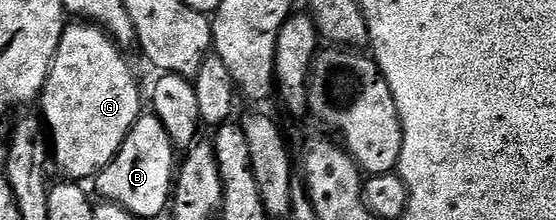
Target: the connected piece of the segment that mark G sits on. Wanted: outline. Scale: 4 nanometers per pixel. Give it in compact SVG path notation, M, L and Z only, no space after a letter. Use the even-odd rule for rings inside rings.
M91 22L77 23L81 24L68 23L64 27L59 49L51 63L51 74L47 78L45 89L45 101L48 104L45 124L53 137L54 163L55 160L59 163L60 170L67 175L64 177L75 182L87 182L87 179L90 181L109 167L111 160L120 152L126 136L139 120L143 96L139 93L139 80L135 77L130 62L119 53L118 46L106 36L107 32Z

